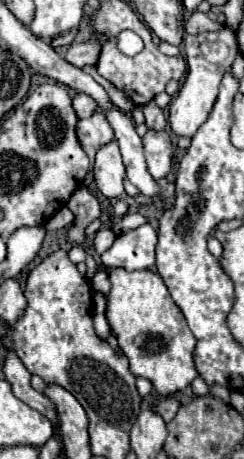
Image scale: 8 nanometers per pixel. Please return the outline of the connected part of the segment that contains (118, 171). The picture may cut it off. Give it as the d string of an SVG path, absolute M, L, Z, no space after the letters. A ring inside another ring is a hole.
M112 141L98 149L96 161L94 161L94 181L98 191L108 199L118 199L124 193L124 163L120 157L118 143Z

